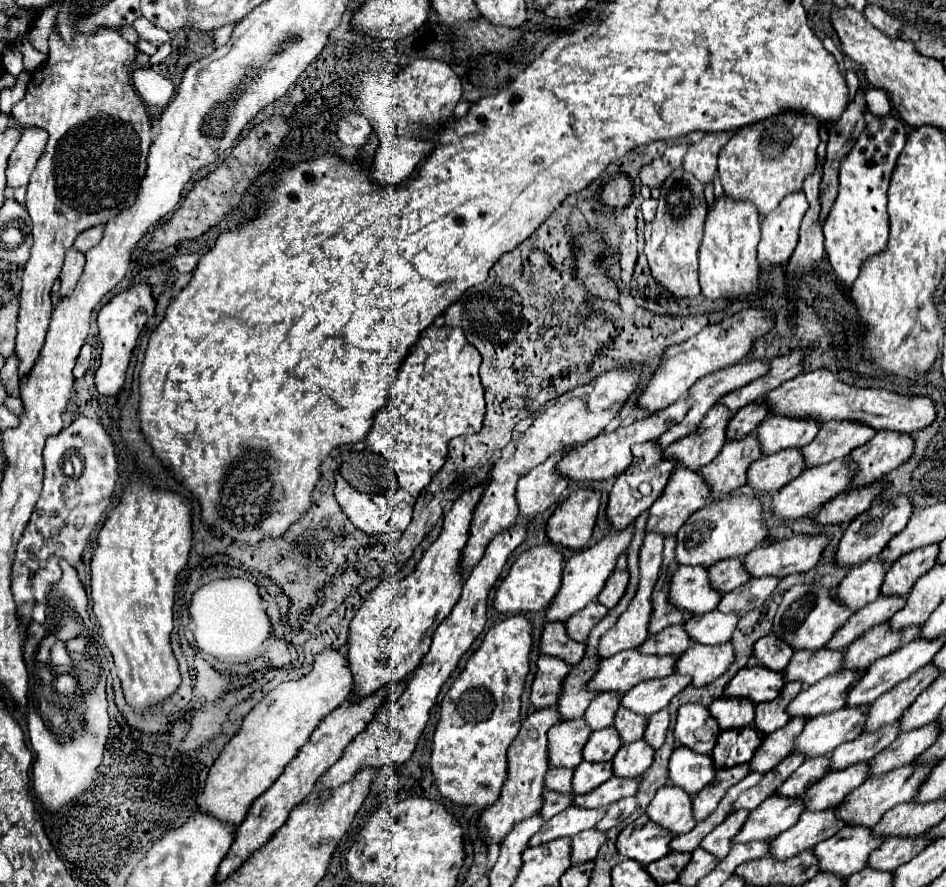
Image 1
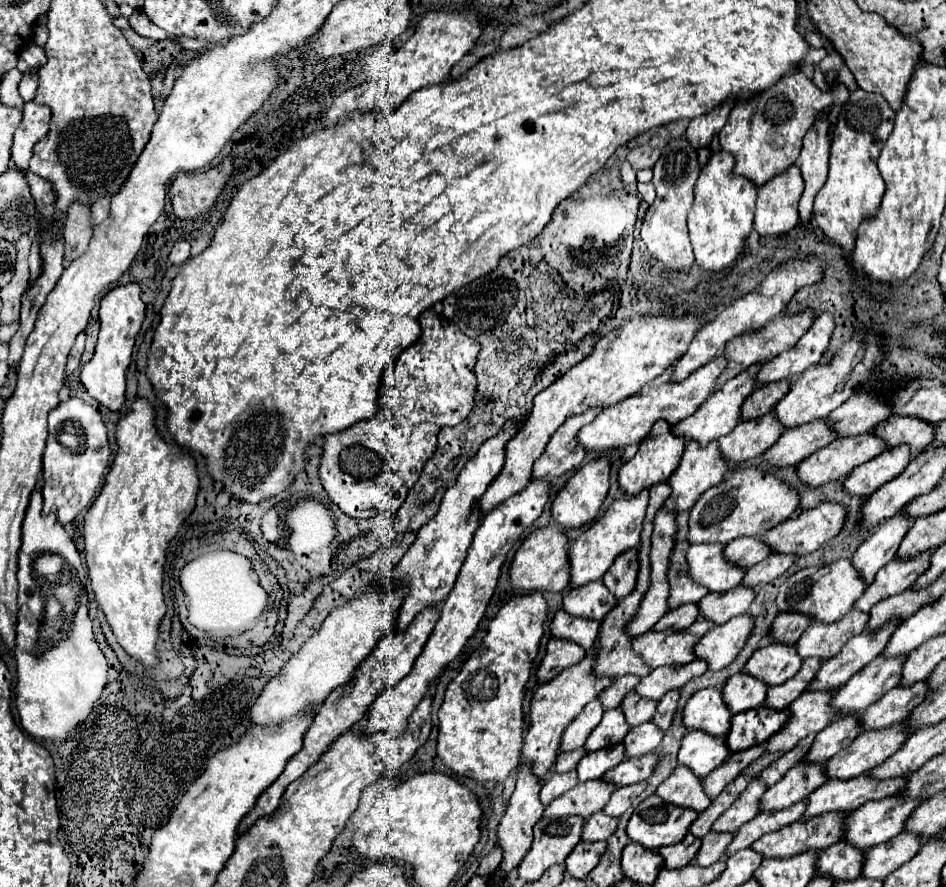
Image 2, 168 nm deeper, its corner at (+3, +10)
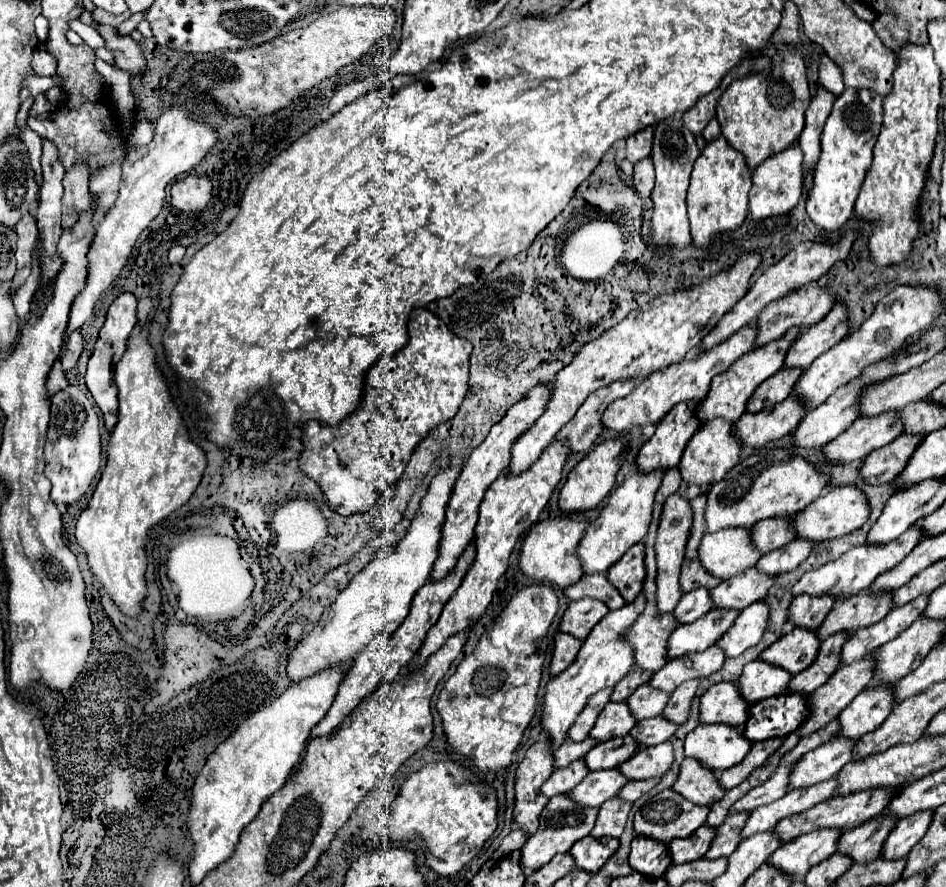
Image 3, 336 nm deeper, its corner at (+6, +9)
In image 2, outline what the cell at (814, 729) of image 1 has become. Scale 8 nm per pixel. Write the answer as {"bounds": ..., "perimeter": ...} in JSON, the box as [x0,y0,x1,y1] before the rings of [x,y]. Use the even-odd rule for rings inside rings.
{"bounds":[832,656,904,714],"perimeter":[[[876,656],[838,690],[832,704],[840,710],[840,714],[860,714],[900,684],[904,656],[896,656],[896,660],[882,658],[884,656]]]}

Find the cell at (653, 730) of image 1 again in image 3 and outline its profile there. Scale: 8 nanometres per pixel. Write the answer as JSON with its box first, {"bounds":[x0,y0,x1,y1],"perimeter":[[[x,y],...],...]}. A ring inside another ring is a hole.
{"bounds":[661,681,699,725],"perimeter":[[[685,681],[683,685],[679,685],[671,693],[669,703],[665,705],[661,717],[671,723],[681,725],[681,721],[685,721],[685,717],[689,717],[689,705],[691,705],[691,699],[697,691],[697,685],[699,685],[699,681]]]}

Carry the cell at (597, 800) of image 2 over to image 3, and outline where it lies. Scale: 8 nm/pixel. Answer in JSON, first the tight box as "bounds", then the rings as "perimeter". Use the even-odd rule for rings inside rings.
{"bounds":[567,769,627,809],"perimeter":[[[617,769],[593,771],[579,785],[575,785],[567,795],[577,805],[597,809],[597,807],[601,807],[601,803],[615,797],[625,783],[627,783],[625,777],[621,777],[621,773],[617,773]]]}

